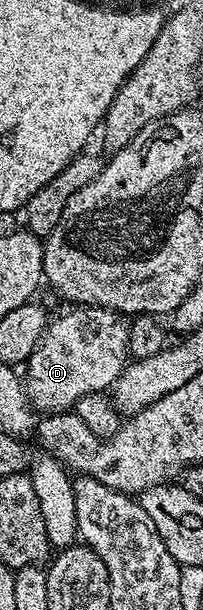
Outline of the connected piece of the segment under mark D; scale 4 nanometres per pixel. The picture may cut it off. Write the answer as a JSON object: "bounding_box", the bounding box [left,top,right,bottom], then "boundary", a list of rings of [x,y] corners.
{"bounding_box":[25,306,128,413],"boundary":[[[80,306],[72,310],[48,324],[38,348],[25,365],[28,398],[32,406],[43,413],[68,410],[85,395],[108,390],[127,365],[128,320],[112,309],[99,306]]]}

